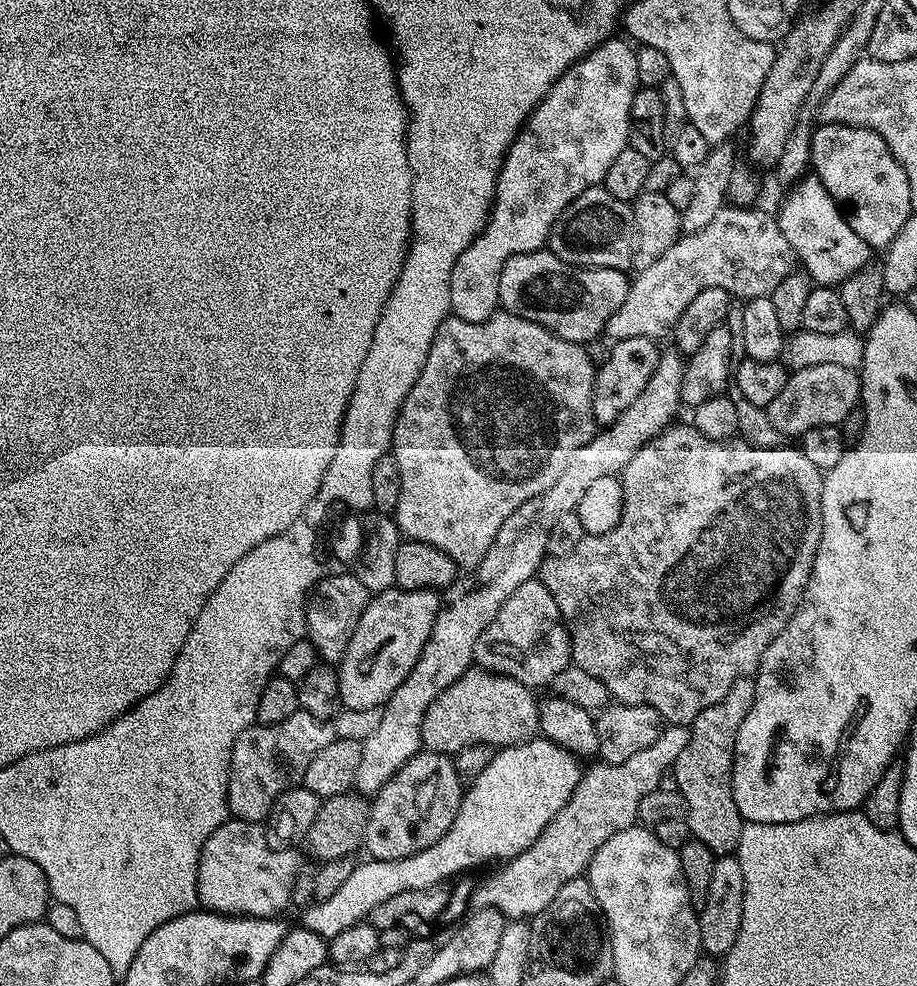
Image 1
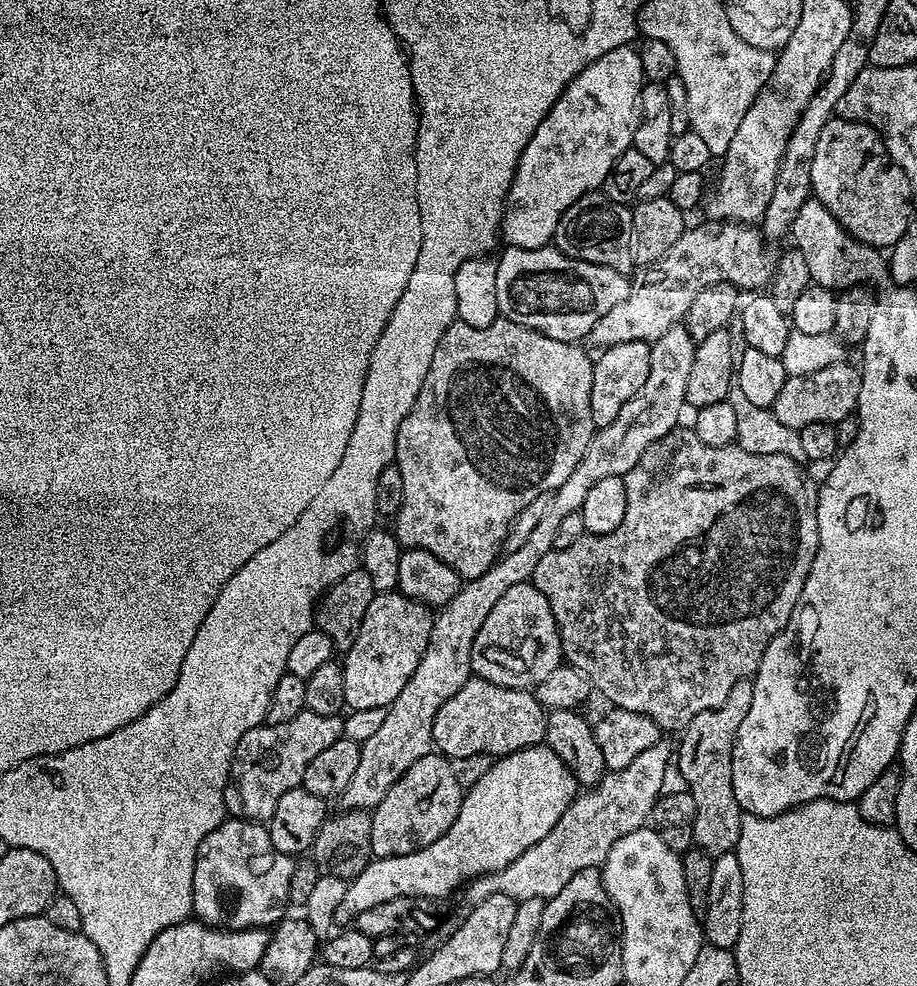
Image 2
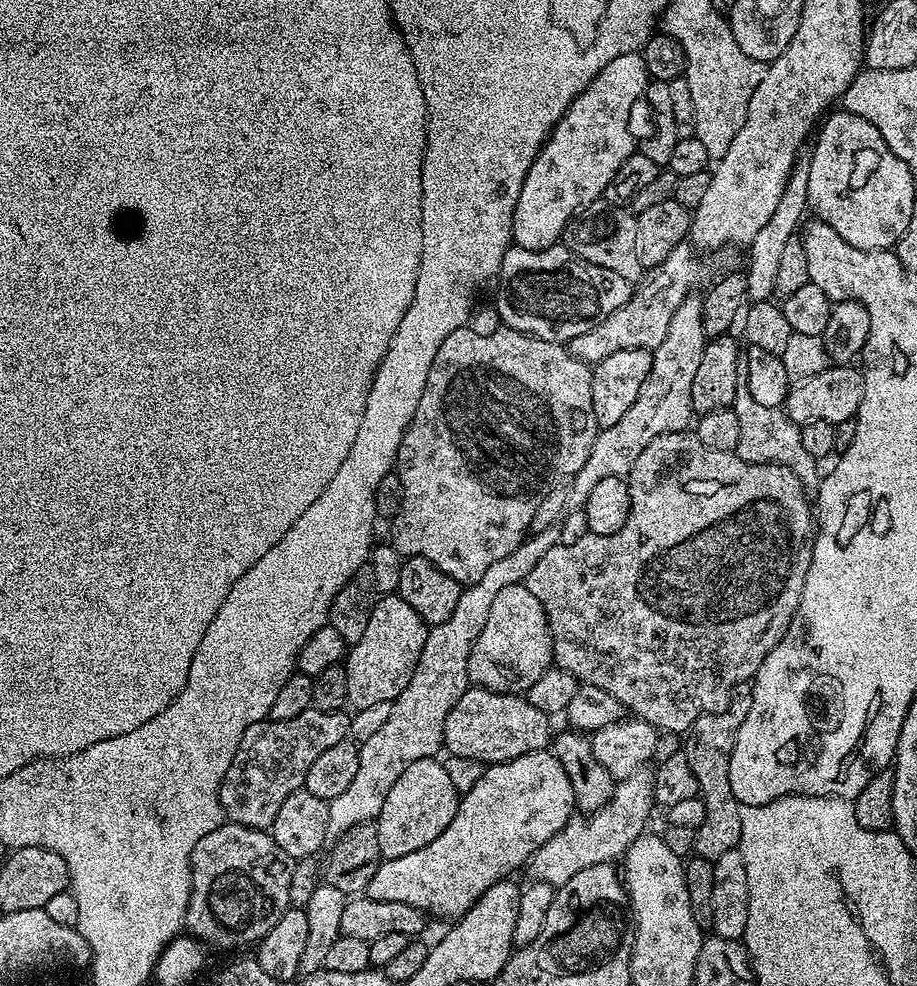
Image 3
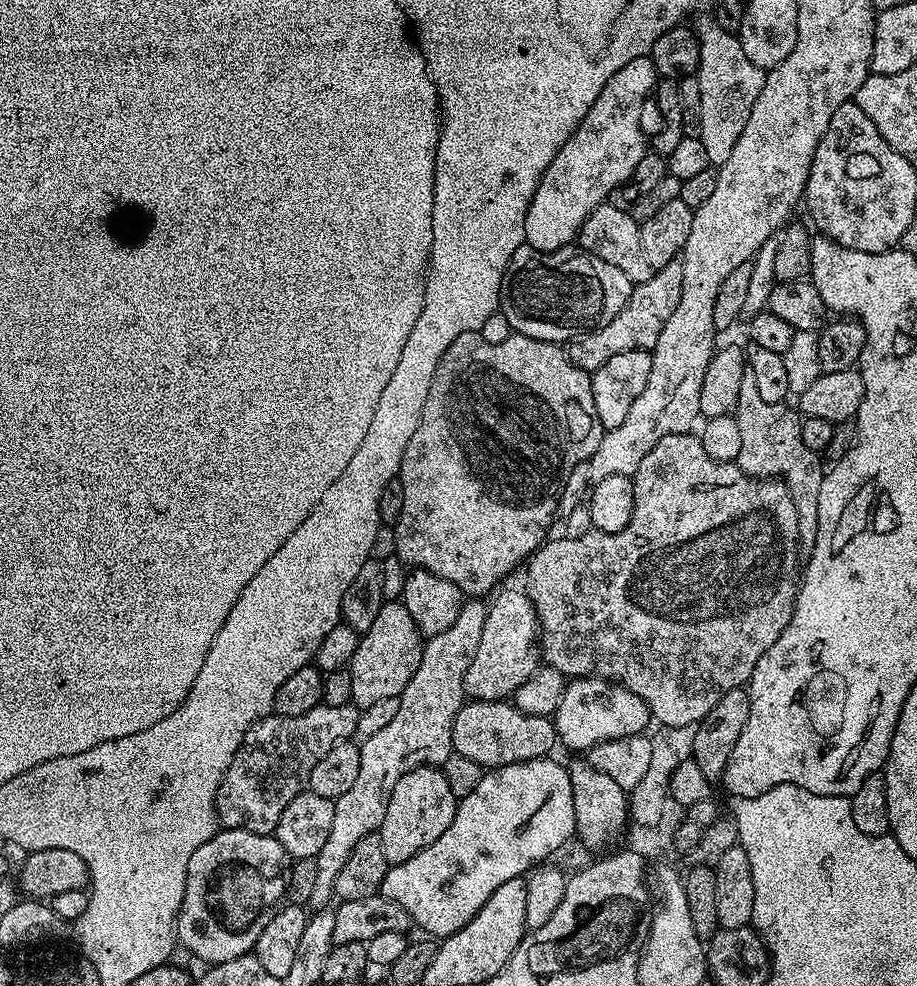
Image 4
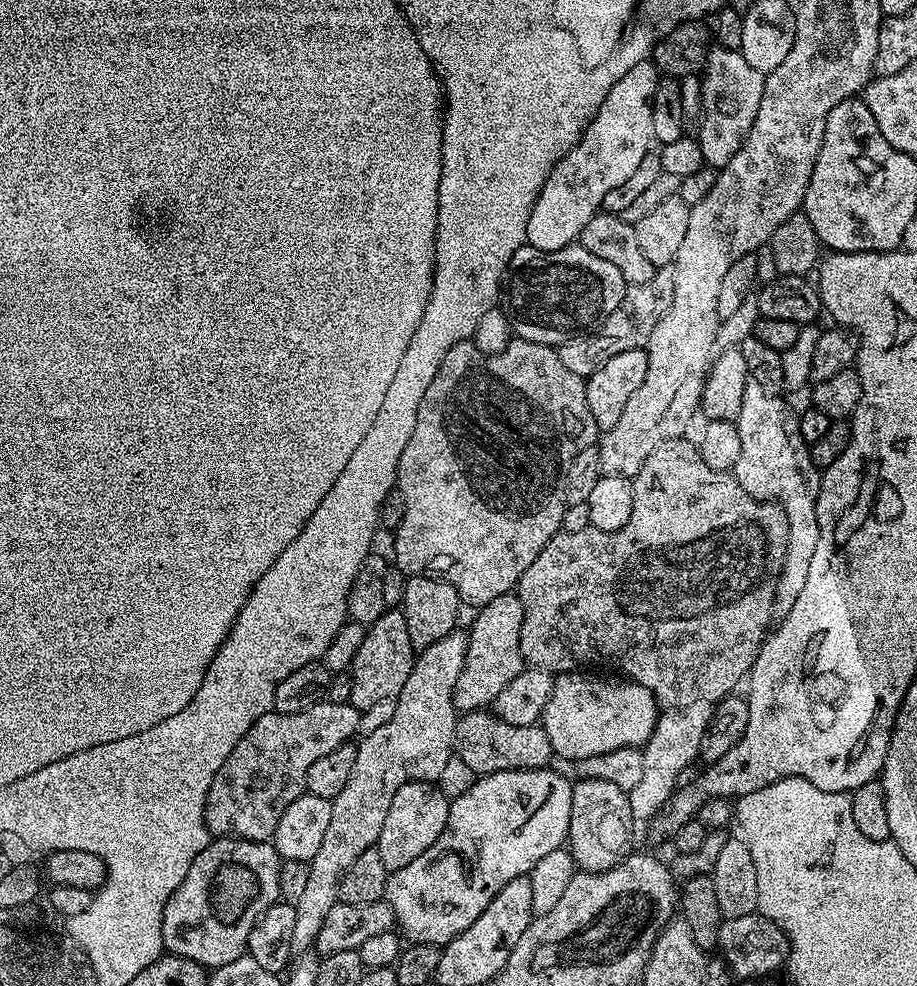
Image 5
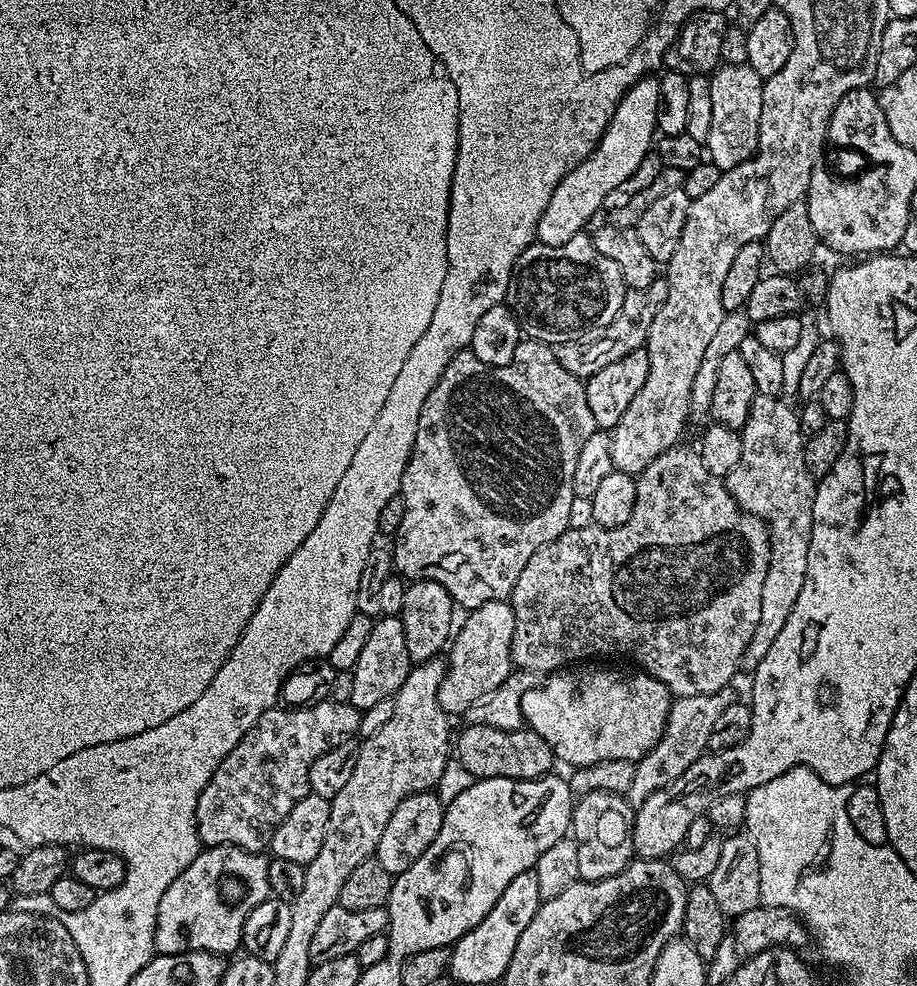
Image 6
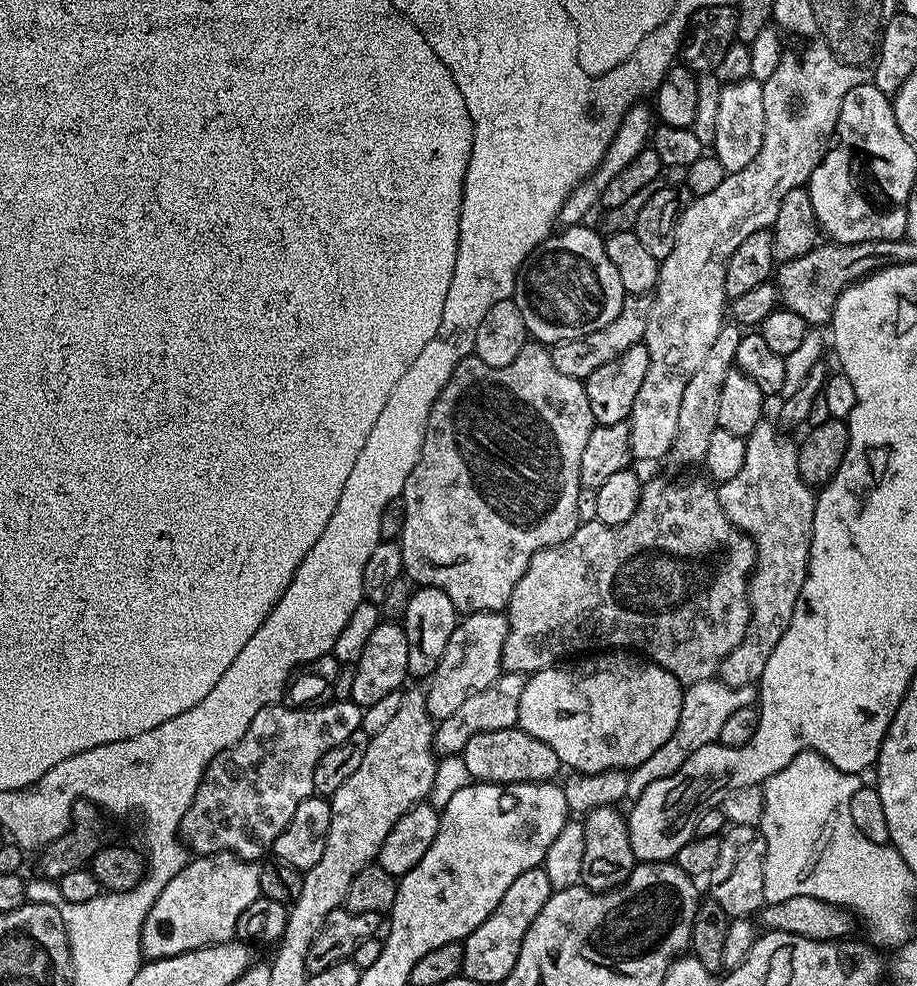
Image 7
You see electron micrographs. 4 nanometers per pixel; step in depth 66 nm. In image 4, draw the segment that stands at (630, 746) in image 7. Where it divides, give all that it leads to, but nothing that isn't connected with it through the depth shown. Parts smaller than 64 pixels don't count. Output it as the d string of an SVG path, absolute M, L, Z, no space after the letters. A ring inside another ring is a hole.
M577 676L564 685L554 723L557 741L573 748L576 751L573 753L584 754L598 742L641 735L644 727L650 724L650 717L646 704L618 682L602 680L598 676Z

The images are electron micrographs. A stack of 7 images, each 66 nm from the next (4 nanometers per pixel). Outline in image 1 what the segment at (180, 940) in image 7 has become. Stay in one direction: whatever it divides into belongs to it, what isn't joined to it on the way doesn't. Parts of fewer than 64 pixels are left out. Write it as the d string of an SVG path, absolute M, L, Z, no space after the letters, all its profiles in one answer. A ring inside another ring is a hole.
M229 818L225 820L202 846L198 862L198 904L201 909L218 912L222 916L267 916L276 918L284 907L292 904L292 887L298 874L302 857L296 848L272 848L265 829L259 823Z

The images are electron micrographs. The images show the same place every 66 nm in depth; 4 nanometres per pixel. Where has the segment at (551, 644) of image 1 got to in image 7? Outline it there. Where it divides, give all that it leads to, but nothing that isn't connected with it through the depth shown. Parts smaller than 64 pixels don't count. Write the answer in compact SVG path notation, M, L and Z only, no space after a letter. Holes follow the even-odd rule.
M469 612L457 623L454 634L450 634L450 642L446 642L442 662L438 662L426 684L424 696L433 721L450 718L466 698L486 690L486 686L499 678L502 646L506 646L507 633L508 618L504 612Z

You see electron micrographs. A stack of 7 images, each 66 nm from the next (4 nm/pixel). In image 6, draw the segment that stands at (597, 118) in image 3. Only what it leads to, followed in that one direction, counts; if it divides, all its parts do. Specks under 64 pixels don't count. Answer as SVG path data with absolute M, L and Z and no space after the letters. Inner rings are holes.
M649 74L634 82L631 90L620 99L606 130L600 135L600 143L585 160L564 175L554 194L550 194L550 202L546 202L542 218L538 218L536 240L539 243L562 246L562 242L570 242L570 238L581 235L587 229L584 227L591 222L592 215L604 208L606 194L610 194L614 186L622 186L622 182L638 170L642 158L649 156L654 148L659 93L659 79Z

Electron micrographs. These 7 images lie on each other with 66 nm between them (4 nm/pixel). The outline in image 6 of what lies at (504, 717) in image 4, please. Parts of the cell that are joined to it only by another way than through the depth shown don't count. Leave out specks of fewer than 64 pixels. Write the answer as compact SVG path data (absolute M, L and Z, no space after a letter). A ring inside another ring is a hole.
M468 724L459 729L454 740L455 759L470 770L477 780L486 778L514 778L515 780L536 780L553 771L554 757L546 738L534 734L525 726L518 730L498 730L489 724Z

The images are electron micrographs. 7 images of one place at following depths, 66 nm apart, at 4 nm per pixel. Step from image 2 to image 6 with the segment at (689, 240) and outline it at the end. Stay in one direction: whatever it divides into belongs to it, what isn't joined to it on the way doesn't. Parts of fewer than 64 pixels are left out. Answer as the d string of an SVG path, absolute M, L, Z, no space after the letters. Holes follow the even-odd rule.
M657 278L645 288L628 288L622 298L622 310L618 310L610 326L601 328L595 334L589 334L581 339L555 345L554 351L558 363L566 370L570 370L570 374L587 378L598 374L602 366L610 366L610 362L618 362L618 358L623 358L625 354L645 347L650 334L650 322L654 322L654 318L662 310L666 302L667 289L668 281L664 278Z

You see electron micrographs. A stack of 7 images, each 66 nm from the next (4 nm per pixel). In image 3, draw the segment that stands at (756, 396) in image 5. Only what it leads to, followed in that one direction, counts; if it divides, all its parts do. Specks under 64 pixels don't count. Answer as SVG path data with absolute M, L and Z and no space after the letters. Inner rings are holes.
M746 359L738 362L738 394L736 395L735 410L738 414L738 446L736 455L741 456L751 464L781 464L791 470L802 482L805 492L815 494L820 491L821 473L816 473L818 461L802 446L800 425L785 414L783 408L762 406L750 398L750 390L746 386Z

